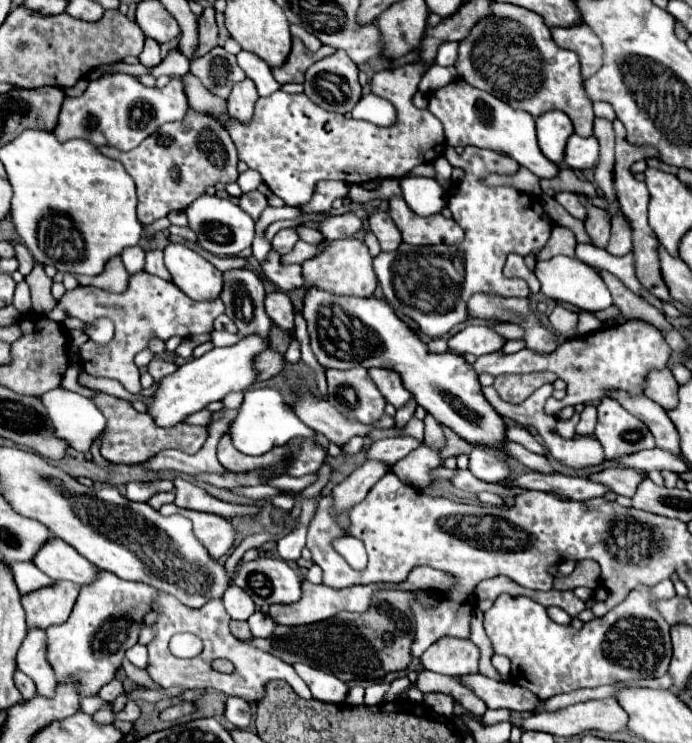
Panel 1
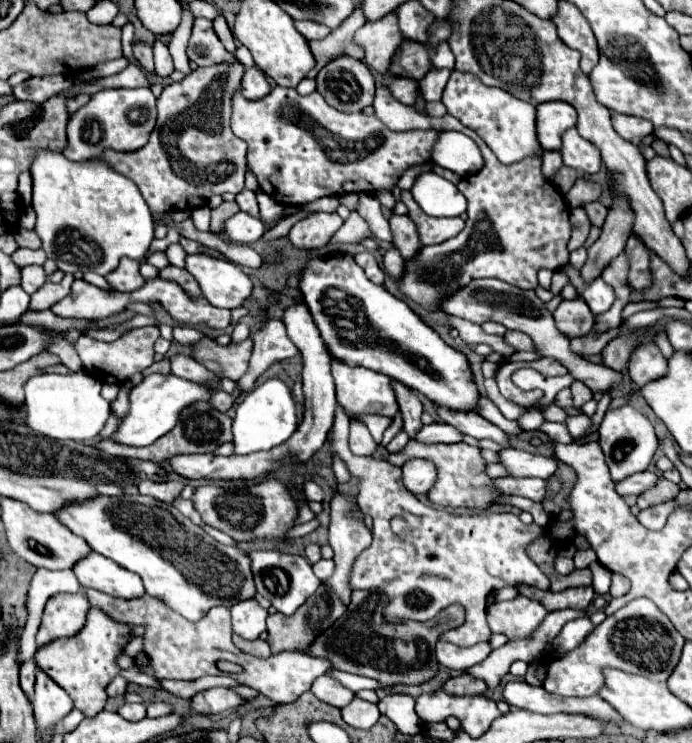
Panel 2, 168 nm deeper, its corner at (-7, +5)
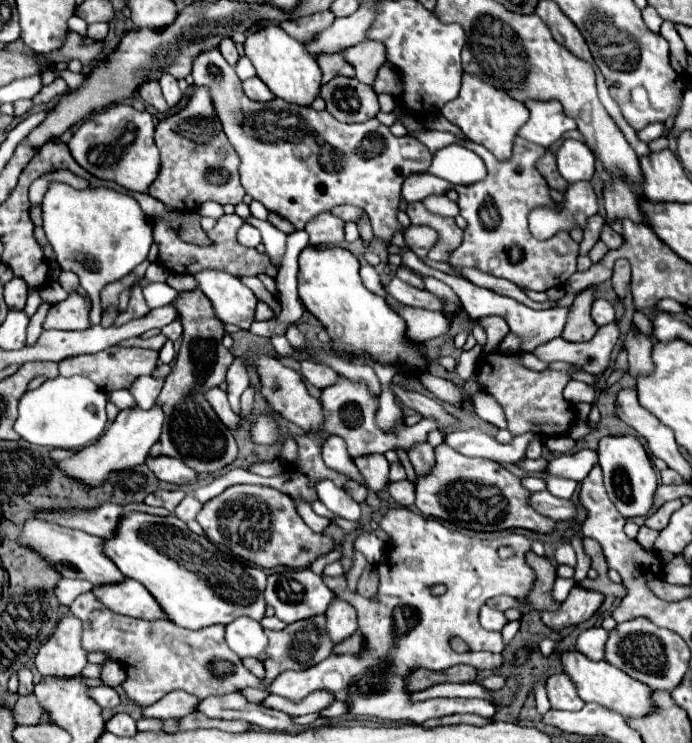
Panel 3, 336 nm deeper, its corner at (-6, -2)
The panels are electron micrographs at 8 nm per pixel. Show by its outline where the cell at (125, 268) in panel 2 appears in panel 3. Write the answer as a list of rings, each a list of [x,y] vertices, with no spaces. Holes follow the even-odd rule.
[[[135,284],[133,288],[131,288],[131,300],[129,300],[129,306],[127,306],[127,310],[125,312],[121,312],[119,314],[119,318],[115,318],[115,326],[121,326],[121,324],[127,324],[127,322],[131,322],[131,320],[135,320],[135,318],[141,318],[141,316],[145,316],[149,312],[149,308],[147,308],[147,304],[145,304],[145,300],[143,300],[143,294],[141,294],[141,286],[139,284]]]

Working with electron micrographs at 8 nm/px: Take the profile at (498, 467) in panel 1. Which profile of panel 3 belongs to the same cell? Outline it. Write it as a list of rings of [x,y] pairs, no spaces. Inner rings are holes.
[[[577,450],[573,454],[561,454],[549,462],[547,474],[571,478],[581,482],[599,464],[597,450]]]

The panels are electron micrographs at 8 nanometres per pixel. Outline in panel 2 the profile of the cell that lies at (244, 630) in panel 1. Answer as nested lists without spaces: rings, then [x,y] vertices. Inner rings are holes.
[[[232,635],[234,639],[234,645],[240,647],[242,651],[248,651],[248,653],[254,653],[254,655],[260,655],[260,657],[268,657],[270,655],[270,643],[264,641],[264,639],[254,639],[254,641],[246,641],[242,639],[240,635]]]

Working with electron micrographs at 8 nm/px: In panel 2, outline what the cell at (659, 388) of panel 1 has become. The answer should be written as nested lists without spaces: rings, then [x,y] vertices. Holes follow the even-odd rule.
[[[652,339],[638,345],[632,365],[630,365],[630,379],[642,387],[650,381],[662,379],[668,373],[668,359],[660,353],[656,343]]]

